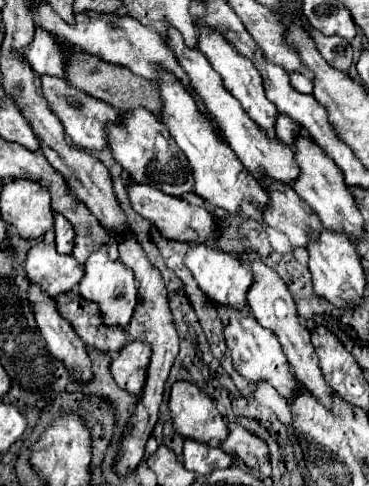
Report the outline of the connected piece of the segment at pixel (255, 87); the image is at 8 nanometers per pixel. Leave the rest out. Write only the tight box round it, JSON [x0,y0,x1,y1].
[198,26,278,136]

